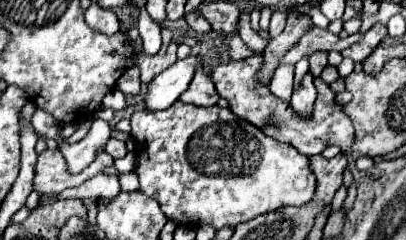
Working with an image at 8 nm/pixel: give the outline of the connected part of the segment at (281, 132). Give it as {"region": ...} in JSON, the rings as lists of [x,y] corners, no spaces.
{"region":[[[252,55],[242,61],[230,61],[230,63],[216,65],[212,69],[210,79],[216,85],[218,95],[228,99],[232,113],[236,113],[240,119],[254,123],[266,135],[294,145],[298,151],[302,151],[304,155],[310,155],[310,157],[322,153],[330,145],[340,147],[344,153],[354,145],[354,127],[352,127],[350,119],[344,115],[342,107],[334,103],[334,93],[320,77],[314,77],[314,85],[318,91],[318,99],[314,103],[314,115],[310,119],[300,119],[292,113],[290,105],[280,101],[278,97],[274,97],[268,87],[256,85],[256,71],[260,69],[260,65],[262,65],[262,55]]]}

